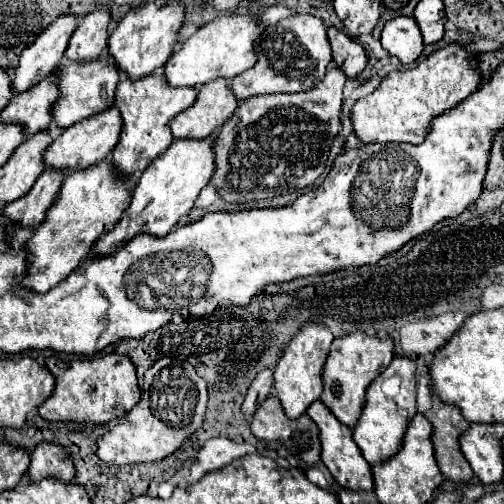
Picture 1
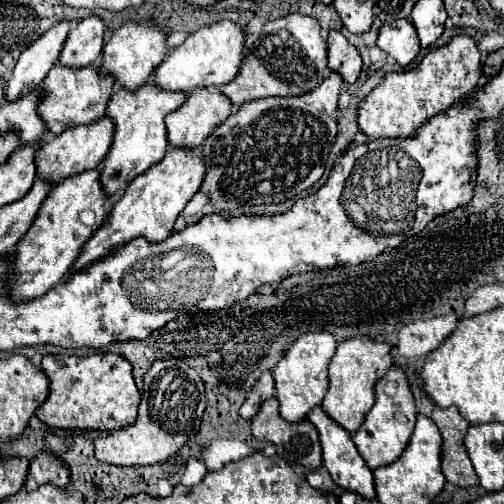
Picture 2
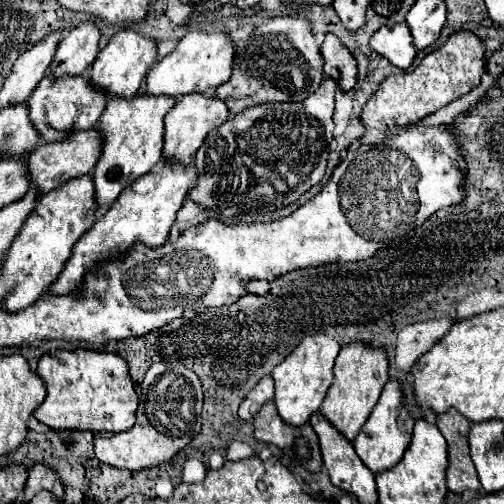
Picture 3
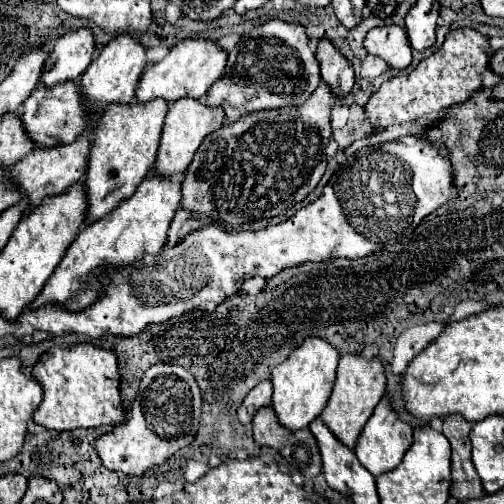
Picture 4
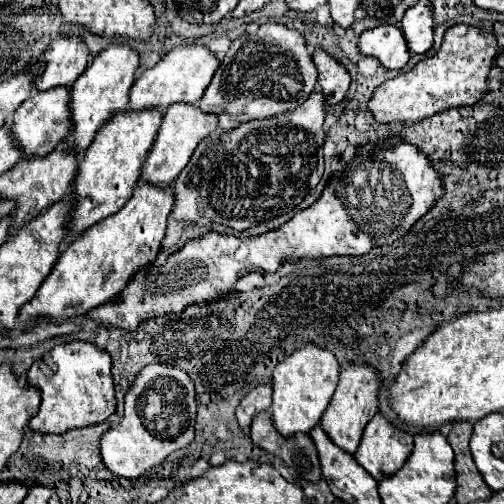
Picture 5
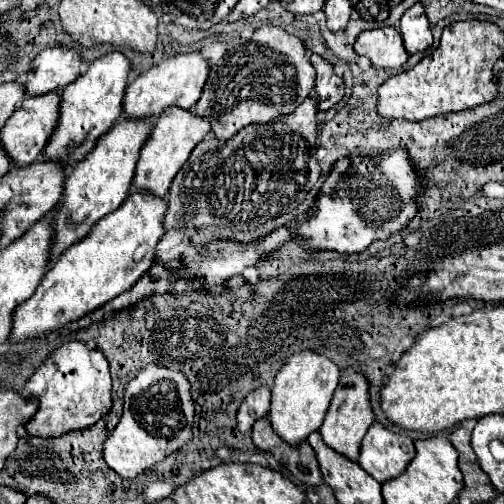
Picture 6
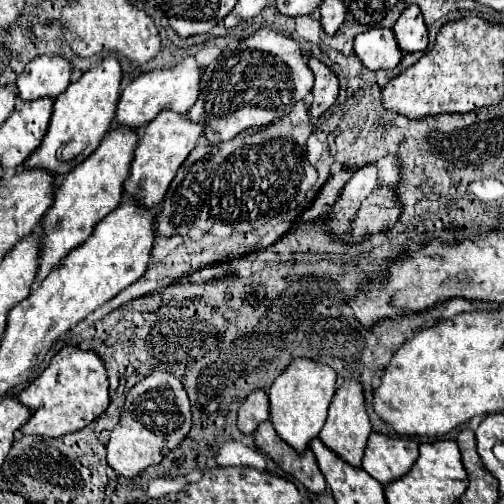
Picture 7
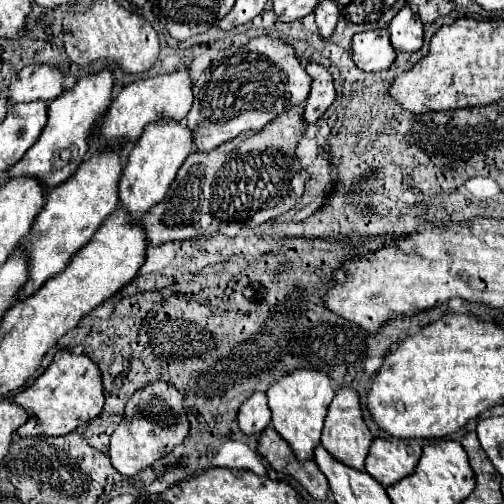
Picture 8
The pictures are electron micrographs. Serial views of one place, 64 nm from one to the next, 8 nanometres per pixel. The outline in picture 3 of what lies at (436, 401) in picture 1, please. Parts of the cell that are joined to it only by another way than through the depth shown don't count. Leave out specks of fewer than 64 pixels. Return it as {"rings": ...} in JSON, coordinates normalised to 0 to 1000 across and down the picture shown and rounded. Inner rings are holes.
{"rings":[[[893,813],[865,825],[865,845],[889,877],[889,968],[905,980],[917,980],[925,972],[948,972],[952,956],[929,889],[933,837],[921,825],[913,825],[913,817]]]}

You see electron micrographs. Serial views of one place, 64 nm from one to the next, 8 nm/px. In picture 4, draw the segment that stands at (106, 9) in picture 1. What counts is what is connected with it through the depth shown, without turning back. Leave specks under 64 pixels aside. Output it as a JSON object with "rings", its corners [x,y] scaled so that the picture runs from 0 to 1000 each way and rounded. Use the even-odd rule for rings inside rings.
{"rings":[[[163,52],[147,63],[111,75],[111,91],[99,103],[83,163],[111,171],[131,159],[155,159],[179,131],[190,103],[190,75],[179,56]]]}

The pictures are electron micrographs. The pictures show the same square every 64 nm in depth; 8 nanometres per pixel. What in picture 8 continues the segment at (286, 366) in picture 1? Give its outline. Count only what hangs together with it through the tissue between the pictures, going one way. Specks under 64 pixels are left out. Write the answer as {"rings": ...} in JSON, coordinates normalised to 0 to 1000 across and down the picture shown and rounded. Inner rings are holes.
{"rings":[[[587,730],[571,746],[556,750],[540,770],[532,770],[532,806],[540,813],[544,853],[575,881],[595,917],[623,905],[623,885],[635,881],[635,861],[651,806],[663,790],[659,754],[647,738],[627,738],[615,730]]]}

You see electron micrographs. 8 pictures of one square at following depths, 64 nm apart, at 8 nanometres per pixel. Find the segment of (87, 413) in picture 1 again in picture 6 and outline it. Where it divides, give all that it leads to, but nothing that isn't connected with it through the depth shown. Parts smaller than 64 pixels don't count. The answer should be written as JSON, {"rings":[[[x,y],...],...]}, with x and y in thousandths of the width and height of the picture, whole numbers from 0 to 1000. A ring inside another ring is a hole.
{"rings":[[[127,679],[111,690],[83,726],[67,734],[52,758],[48,786],[71,786],[79,813],[52,841],[63,865],[123,865],[131,857],[175,849],[206,829],[222,810],[222,758],[214,714],[198,694],[175,690],[167,679]]]}

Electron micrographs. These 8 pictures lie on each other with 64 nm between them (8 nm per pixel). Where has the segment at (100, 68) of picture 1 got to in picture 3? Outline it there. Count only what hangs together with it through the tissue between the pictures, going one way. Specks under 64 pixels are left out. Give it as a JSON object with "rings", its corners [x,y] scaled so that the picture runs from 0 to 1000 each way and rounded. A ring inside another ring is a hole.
{"rings":[[[91,151],[56,198],[60,238],[91,282],[115,282],[155,254],[175,258],[190,250],[190,238],[198,238],[206,210],[206,183],[190,183],[190,175],[183,175],[183,167],[175,167],[175,155],[167,151],[119,151],[119,159],[103,159],[103,151]]]}

